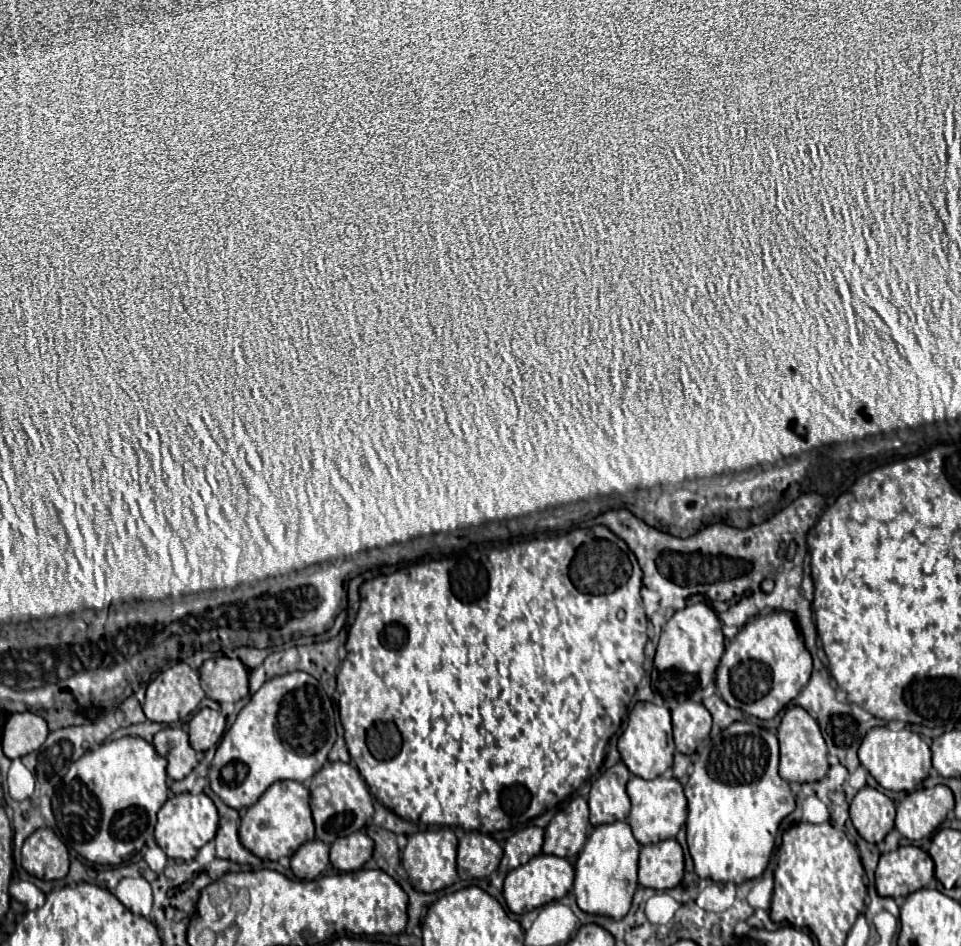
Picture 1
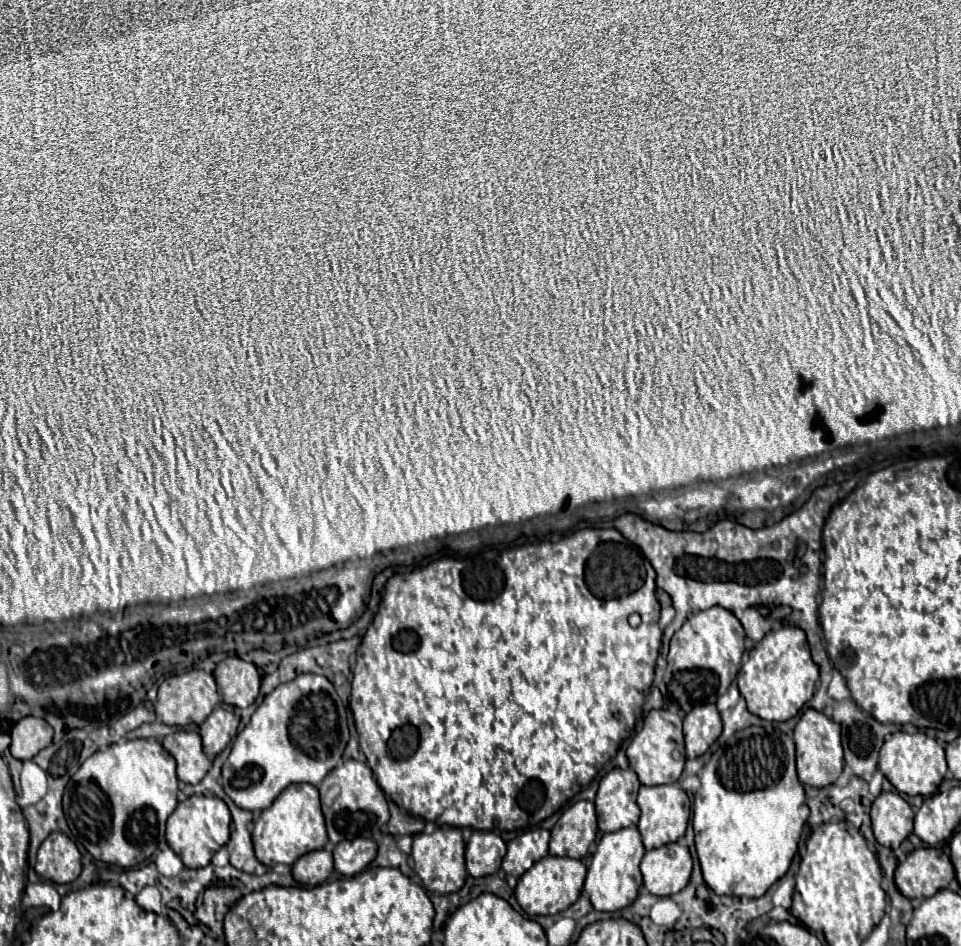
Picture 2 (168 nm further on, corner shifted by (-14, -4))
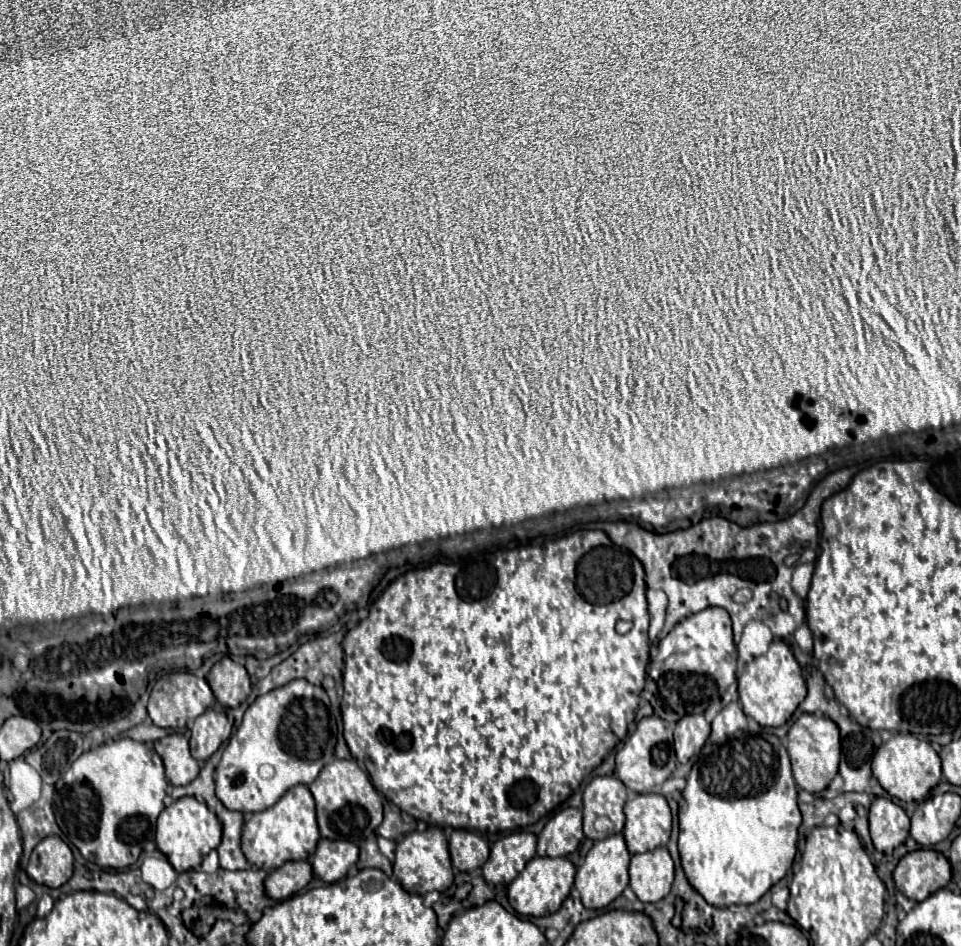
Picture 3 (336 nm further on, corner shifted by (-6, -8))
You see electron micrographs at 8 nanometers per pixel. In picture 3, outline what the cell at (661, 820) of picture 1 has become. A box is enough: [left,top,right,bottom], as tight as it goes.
[623,795,673,855]

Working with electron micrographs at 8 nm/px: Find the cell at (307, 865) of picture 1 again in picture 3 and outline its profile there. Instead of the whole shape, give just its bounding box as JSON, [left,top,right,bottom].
[265,861,313,901]

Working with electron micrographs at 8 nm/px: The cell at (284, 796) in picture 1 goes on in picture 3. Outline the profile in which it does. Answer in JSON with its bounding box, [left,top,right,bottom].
[243,785,319,869]

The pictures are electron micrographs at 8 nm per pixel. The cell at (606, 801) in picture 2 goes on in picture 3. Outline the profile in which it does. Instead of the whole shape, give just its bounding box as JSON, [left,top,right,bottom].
[583,775,627,841]

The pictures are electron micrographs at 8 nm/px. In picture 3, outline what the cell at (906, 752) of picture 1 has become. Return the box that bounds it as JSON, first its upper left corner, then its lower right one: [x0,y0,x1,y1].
[871,733,941,801]

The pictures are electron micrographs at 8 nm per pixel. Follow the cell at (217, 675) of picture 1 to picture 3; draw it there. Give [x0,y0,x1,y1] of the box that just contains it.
[207,657,251,707]

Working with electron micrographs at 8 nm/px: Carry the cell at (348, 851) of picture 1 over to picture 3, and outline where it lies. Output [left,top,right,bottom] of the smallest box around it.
[313,839,359,883]

